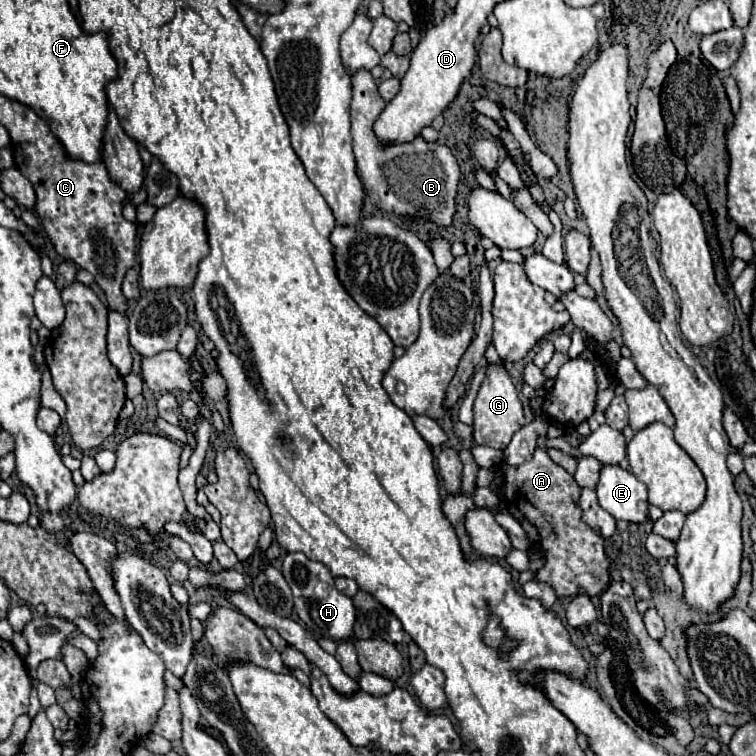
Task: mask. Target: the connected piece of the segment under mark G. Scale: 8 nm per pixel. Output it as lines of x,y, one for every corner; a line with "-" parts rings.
487,365
487,377
479,387
475,399
475,421
473,421
473,439
477,445
487,445
493,449
505,449
513,437
513,431
519,431
525,425
523,403
515,385
511,383
509,373
503,365

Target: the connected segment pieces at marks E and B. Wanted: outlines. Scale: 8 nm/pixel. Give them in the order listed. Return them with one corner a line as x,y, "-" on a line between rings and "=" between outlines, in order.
603,465
595,491
599,505
617,521
643,523
647,519
647,487
621,465
=
357,71
353,77
351,103
351,131
353,153
361,173
361,181
373,205
389,215
405,215
411,219
425,219
437,227
449,227
457,213
455,197
461,177
459,163
449,145
427,143
423,137
409,143
383,141
373,133
373,123
385,109
385,99
377,91
377,83
369,71

